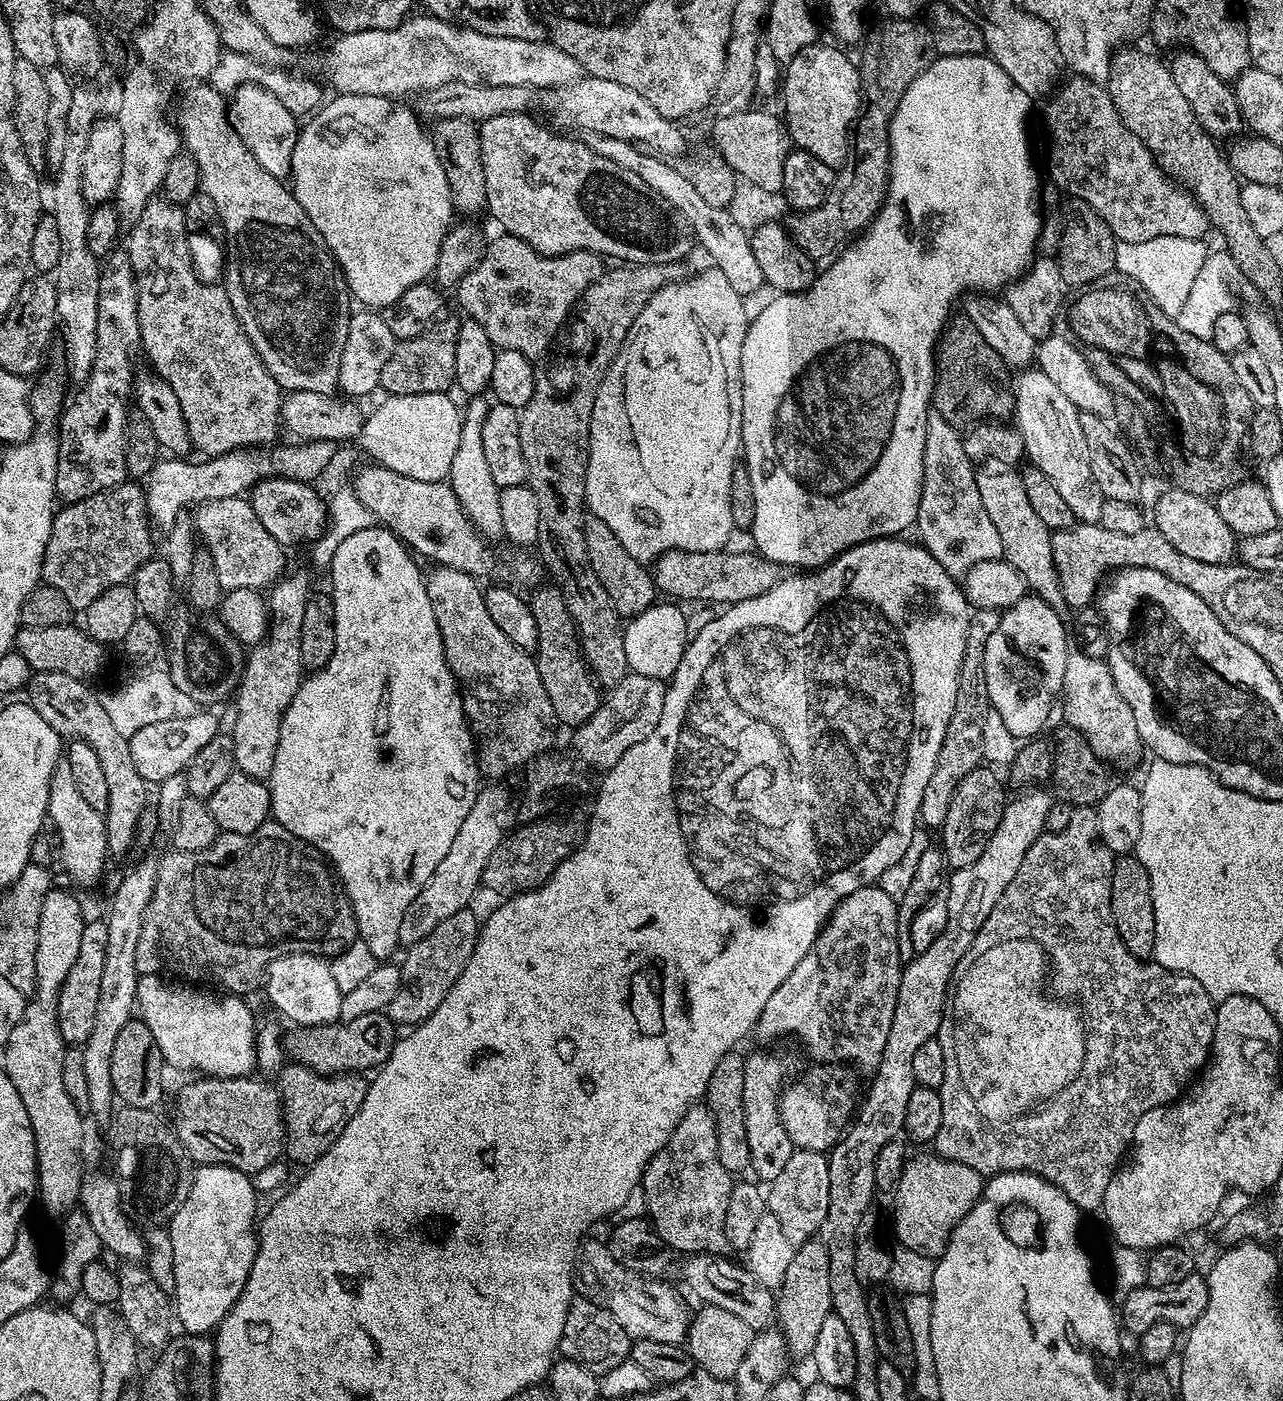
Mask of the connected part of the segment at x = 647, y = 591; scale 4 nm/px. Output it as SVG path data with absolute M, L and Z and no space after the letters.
M587 515L583 524L583 538L590 566L593 567L594 574L598 575L598 580L602 583L621 619L632 619L657 601L658 591L651 571L626 550L606 522L597 516Z

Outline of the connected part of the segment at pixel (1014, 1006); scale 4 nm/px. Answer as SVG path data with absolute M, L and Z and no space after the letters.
M1077 807L1066 830L1045 831L1037 838L1030 850L1026 850L1026 858L1022 858L1014 882L1006 886L1002 898L998 898L994 910L990 910L990 918L982 922L974 942L958 962L958 975L950 992L950 1011L946 1016L948 1040L940 1040L946 1054L946 1074L938 1089L942 1098L942 1126L938 1126L934 1141L935 1155L962 1162L962 1166L978 1170L985 1178L1000 1172L1033 1172L1062 1190L1062 1194L1066 1194L1066 1198L1070 1198L1084 1214L1095 1208L1097 1211L1103 1205L1106 1186L1110 1186L1110 1178L1129 1151L1138 1118L1142 1118L1146 1110L1171 1104L1207 1065L1216 1025L1216 1004L1194 977L1135 957L1126 950L1122 938L1118 938L1110 906L1113 859L1114 853L1100 841L1095 807Z

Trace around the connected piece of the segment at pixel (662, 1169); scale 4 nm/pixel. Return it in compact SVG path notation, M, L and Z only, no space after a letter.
M707 1103L694 1104L682 1118L682 1122L678 1122L670 1142L666 1142L666 1146L662 1146L662 1150L658 1150L658 1154L654 1154L652 1161L644 1167L642 1193L644 1192L644 1204L648 1207L647 1219L673 1253L728 1256L733 1249L726 1234L720 1236L720 1232L726 1222L726 1202L730 1198L733 1183L733 1173L728 1172L718 1159L714 1114L708 1109Z

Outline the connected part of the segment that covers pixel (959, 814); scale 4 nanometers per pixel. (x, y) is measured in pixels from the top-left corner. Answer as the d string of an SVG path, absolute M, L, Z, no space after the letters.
M988 766L970 770L970 774L966 774L962 782L958 782L954 798L950 798L950 810L946 810L946 822L942 829L942 851L949 869L965 868L978 862L978 854L986 850L986 842L990 842L994 830L998 830L998 822L1004 813L1006 795L1004 796L1004 788L1000 785L999 778L991 771L993 769Z

